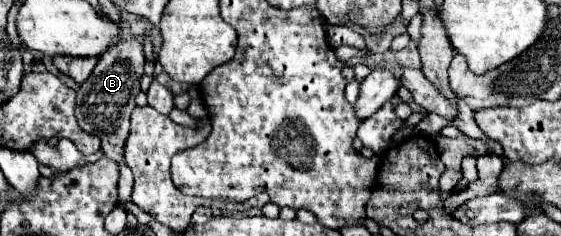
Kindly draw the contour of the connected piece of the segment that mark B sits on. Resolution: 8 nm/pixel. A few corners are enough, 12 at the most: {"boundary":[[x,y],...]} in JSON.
{"boundary":[[142,42],[110,48],[76,92],[76,120],[124,164]]}

